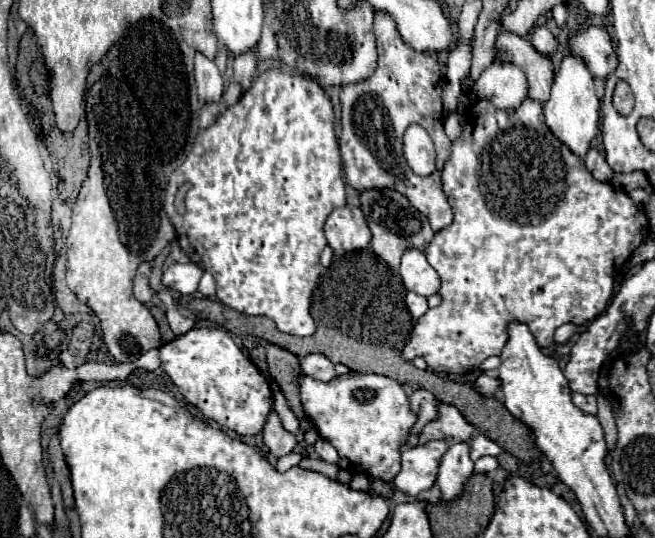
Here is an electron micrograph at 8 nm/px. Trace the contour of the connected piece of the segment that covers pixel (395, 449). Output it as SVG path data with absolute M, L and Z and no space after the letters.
M350 373L334 377L328 383L318 383L312 377L302 377L300 397L306 415L314 421L322 439L338 451L338 465L352 473L368 473L382 481L392 481L400 471L400 447L408 441L418 415L410 409L410 399L404 387L386 375Z

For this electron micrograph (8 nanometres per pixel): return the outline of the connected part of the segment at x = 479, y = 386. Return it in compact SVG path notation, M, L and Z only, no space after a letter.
M480 373L476 377L476 381L474 381L474 389L484 397L494 397L498 387L500 387L500 379L498 377L490 377L488 373Z

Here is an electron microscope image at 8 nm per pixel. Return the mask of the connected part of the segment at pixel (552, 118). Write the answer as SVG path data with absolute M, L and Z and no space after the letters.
M566 55L554 77L552 95L544 103L542 113L550 131L554 131L554 135L558 135L558 139L562 139L562 143L566 143L566 147L570 147L570 151L574 151L580 159L584 159L590 149L590 141L598 133L598 109L600 101L594 93L594 77L578 57Z

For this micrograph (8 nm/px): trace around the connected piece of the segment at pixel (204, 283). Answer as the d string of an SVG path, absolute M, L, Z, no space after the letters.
M204 273L202 279L200 279L200 285L198 285L198 291L204 295L204 297L214 297L216 295L216 283L214 283L214 277L210 273Z

